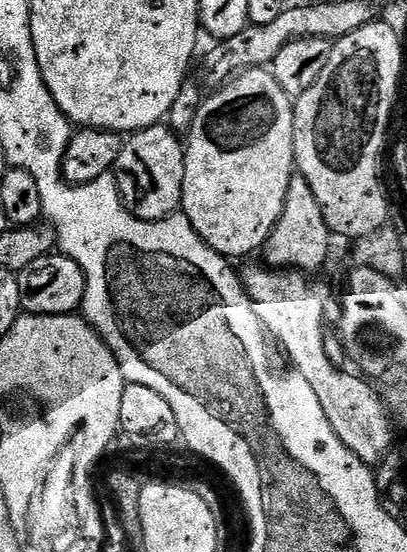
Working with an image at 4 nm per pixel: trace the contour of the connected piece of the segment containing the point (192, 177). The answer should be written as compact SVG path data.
M262 67L240 72L232 82L209 95L212 96L201 102L192 130L186 135L182 214L217 255L252 255L255 251L257 254L270 237L278 217L282 217L286 189L290 189L296 171L294 103L282 85L278 85L271 70Z

